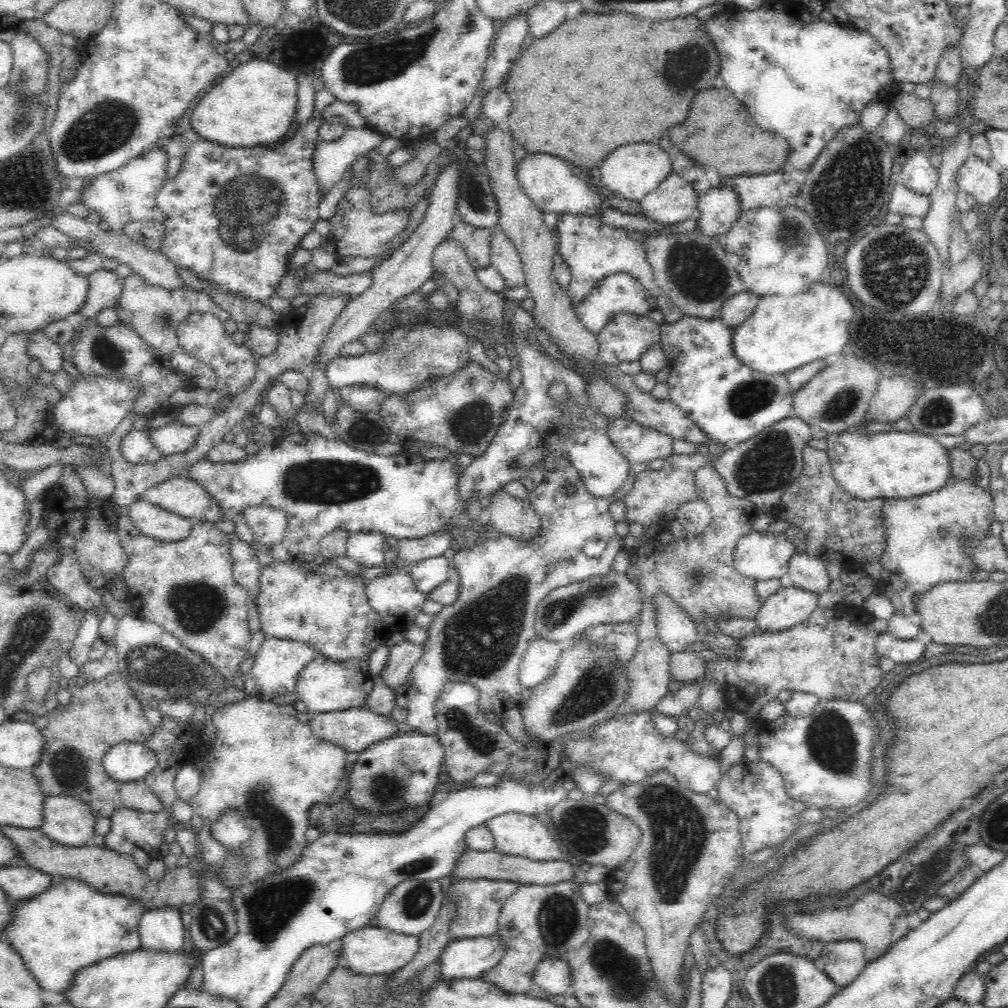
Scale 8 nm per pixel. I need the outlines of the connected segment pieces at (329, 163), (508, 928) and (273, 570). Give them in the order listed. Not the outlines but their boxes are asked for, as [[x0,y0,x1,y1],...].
[[312,127,384,198],[479,879,590,993],[254,560,390,662]]

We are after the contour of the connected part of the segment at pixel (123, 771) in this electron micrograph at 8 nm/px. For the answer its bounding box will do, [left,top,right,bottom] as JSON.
[102,742,156,781]

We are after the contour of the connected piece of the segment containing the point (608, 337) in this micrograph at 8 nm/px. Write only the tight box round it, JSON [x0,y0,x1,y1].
[597,313,661,363]

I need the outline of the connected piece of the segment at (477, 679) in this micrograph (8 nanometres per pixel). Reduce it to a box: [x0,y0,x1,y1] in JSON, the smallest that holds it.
[391,417,673,735]

